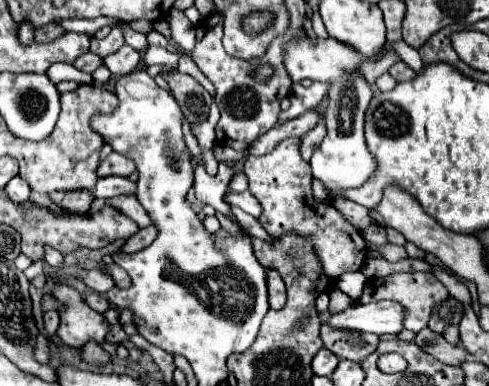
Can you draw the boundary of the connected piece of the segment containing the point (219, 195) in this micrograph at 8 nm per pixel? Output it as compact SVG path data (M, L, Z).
M227 163L219 164L218 175L216 176L209 176L205 168L198 164L194 172L194 190L196 197L202 203L212 206L216 211L237 222L230 205L224 201L226 189L222 189L228 185L228 181L232 179L234 174L234 167Z

